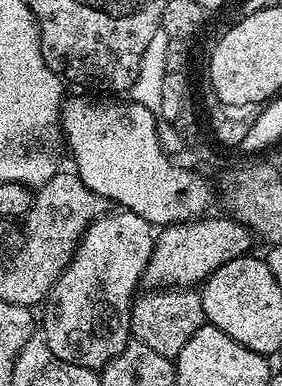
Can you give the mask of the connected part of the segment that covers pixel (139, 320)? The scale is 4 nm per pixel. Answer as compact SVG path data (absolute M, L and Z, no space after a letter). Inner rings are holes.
M170 287L167 289L152 289L147 293L141 294L139 298L132 304L129 313L129 329L131 338L135 342L154 349L154 353L162 353L162 357L175 360L178 353L182 353L186 341L190 341L190 337L194 337L194 333L198 333L200 327L205 326L204 310L202 309L202 297L199 290L190 287Z

